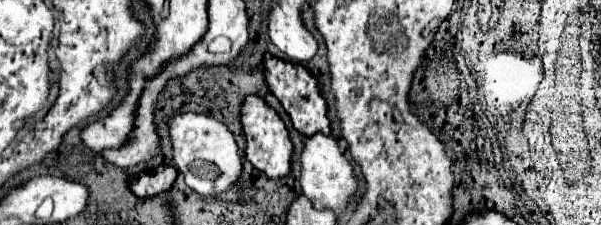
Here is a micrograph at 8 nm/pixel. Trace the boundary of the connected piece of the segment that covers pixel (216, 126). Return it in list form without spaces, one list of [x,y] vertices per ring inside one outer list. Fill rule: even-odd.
[[[195,112],[173,114],[165,122],[167,122],[167,128],[169,128],[171,146],[173,146],[171,160],[177,168],[177,172],[181,172],[185,176],[185,184],[191,190],[195,190],[203,196],[213,196],[213,194],[225,192],[231,184],[235,184],[239,180],[243,164],[241,164],[241,156],[239,156],[239,148],[235,144],[235,138],[227,130],[227,126],[223,126],[221,122],[217,122],[211,116],[195,114]],[[195,162],[197,162],[197,174],[193,174],[193,170],[189,168]],[[207,164],[213,164],[217,168],[215,178],[207,178]],[[199,166],[203,166],[203,168],[199,168]]]

